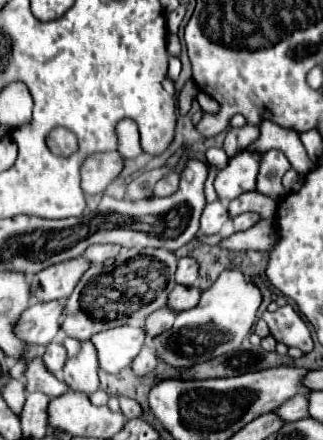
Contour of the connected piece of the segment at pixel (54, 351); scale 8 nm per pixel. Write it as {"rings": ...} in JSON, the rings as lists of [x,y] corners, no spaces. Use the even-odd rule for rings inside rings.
{"rings":[[[53,340],[49,346],[47,346],[47,352],[43,354],[43,364],[45,368],[51,372],[51,374],[57,374],[63,370],[63,364],[67,360],[67,352],[63,348],[63,344],[59,340]]]}

